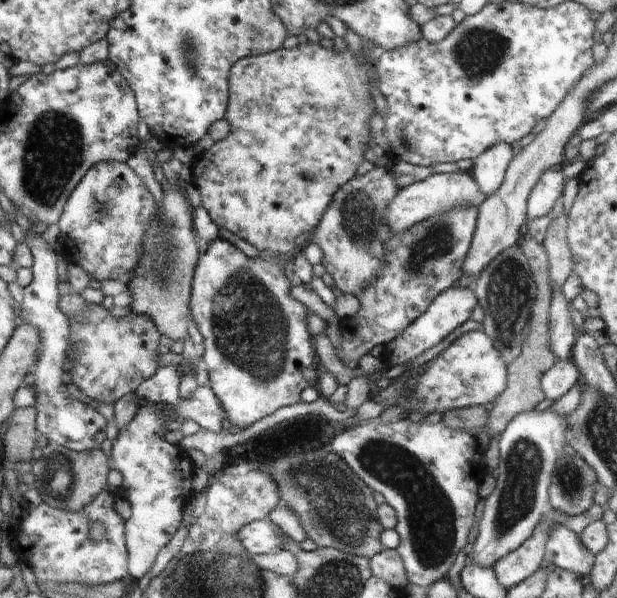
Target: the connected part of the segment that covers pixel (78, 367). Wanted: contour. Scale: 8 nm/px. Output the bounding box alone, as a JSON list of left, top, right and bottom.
[68,304,162,404]

